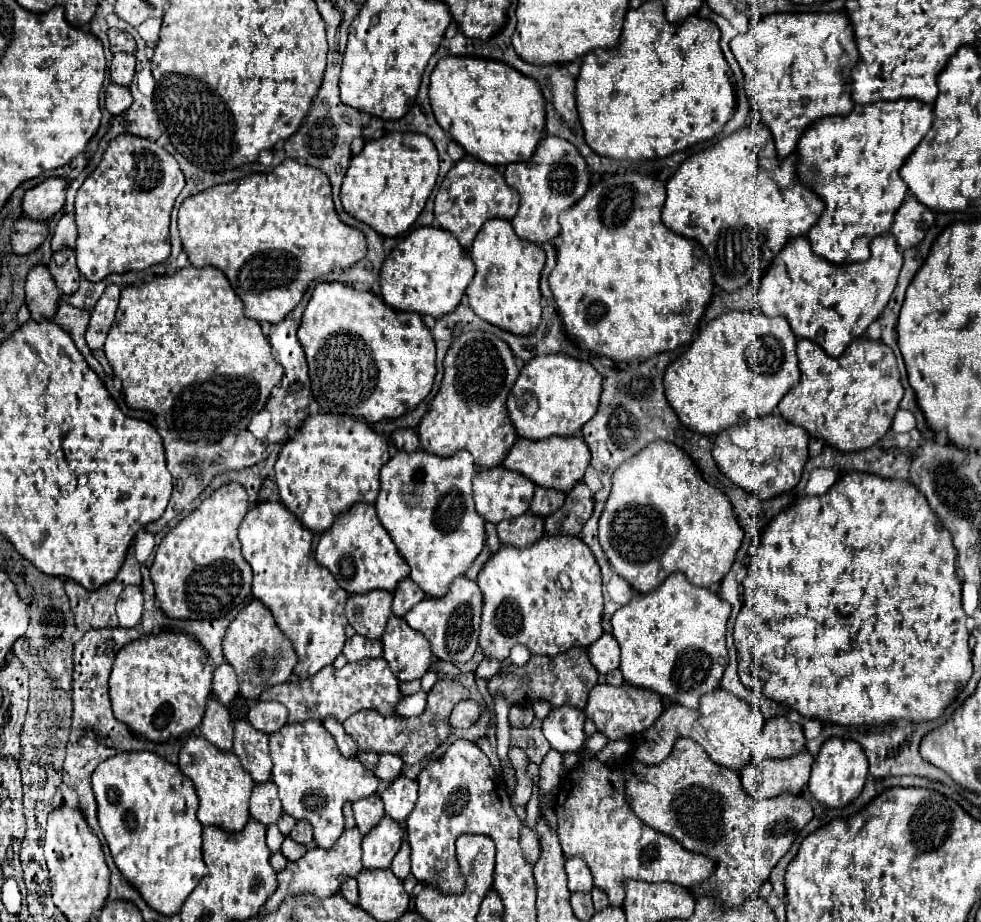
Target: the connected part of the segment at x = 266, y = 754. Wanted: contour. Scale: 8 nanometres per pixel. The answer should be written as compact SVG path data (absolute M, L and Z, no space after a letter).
M238 721L234 725L234 749L232 749L240 761L242 767L252 775L252 779L256 783L264 783L270 779L270 771L272 771L272 759L270 759L270 745L268 745L268 735L264 735L262 731L256 731L248 721Z

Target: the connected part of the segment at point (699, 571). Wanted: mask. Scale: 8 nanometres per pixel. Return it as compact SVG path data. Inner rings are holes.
M662 439L650 443L644 447L644 451L636 453L614 471L612 491L598 527L600 545L612 569L638 593L654 591L674 571L682 571L688 581L696 583L698 587L712 587L714 583L720 583L732 567L742 535L744 533L732 511L730 499L720 489L704 481L702 473L694 467L694 461L690 455L686 455L686 451L680 451L680 447L674 443L664 443Z

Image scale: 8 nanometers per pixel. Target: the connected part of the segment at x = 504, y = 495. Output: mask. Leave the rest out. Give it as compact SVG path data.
M502 465L500 467L490 467L490 469L482 469L476 477L474 477L474 503L476 503L476 511L478 515L482 515L488 523L500 523L504 519L512 519L518 517L522 513L526 513L530 509L530 501L534 497L534 483L516 473L516 471L506 471Z

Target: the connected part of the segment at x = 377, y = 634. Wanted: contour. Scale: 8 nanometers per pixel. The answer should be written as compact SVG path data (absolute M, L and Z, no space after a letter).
M370 591L366 595L350 595L346 601L346 617L358 635L380 639L386 621L392 615L392 593Z

